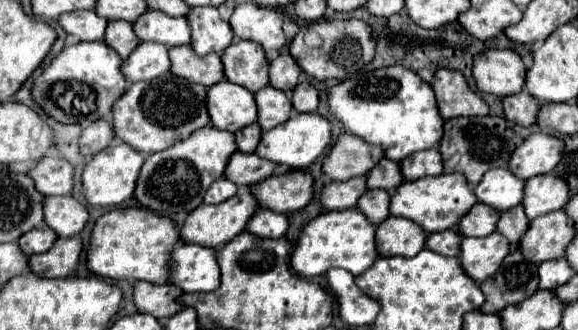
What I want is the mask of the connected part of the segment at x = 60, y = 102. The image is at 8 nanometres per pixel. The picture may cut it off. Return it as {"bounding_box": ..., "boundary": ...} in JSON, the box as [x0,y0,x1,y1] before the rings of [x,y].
{"bounding_box":[31,41,127,129],"boundary":[[[103,41],[73,43],[65,47],[45,69],[33,79],[31,97],[33,103],[51,119],[63,125],[79,125],[85,129],[101,117],[109,117],[111,105],[125,93],[127,81],[121,75],[119,55]]]}

